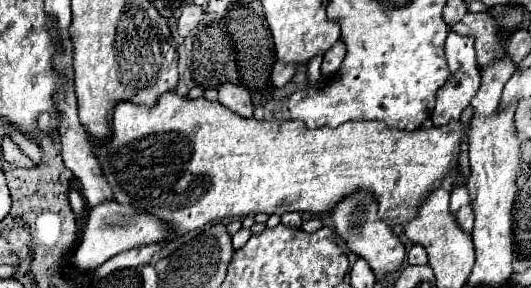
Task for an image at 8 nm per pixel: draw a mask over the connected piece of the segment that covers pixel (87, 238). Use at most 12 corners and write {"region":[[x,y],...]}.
{"region":[[115,200],[89,212],[71,262],[95,270],[167,226]]}

